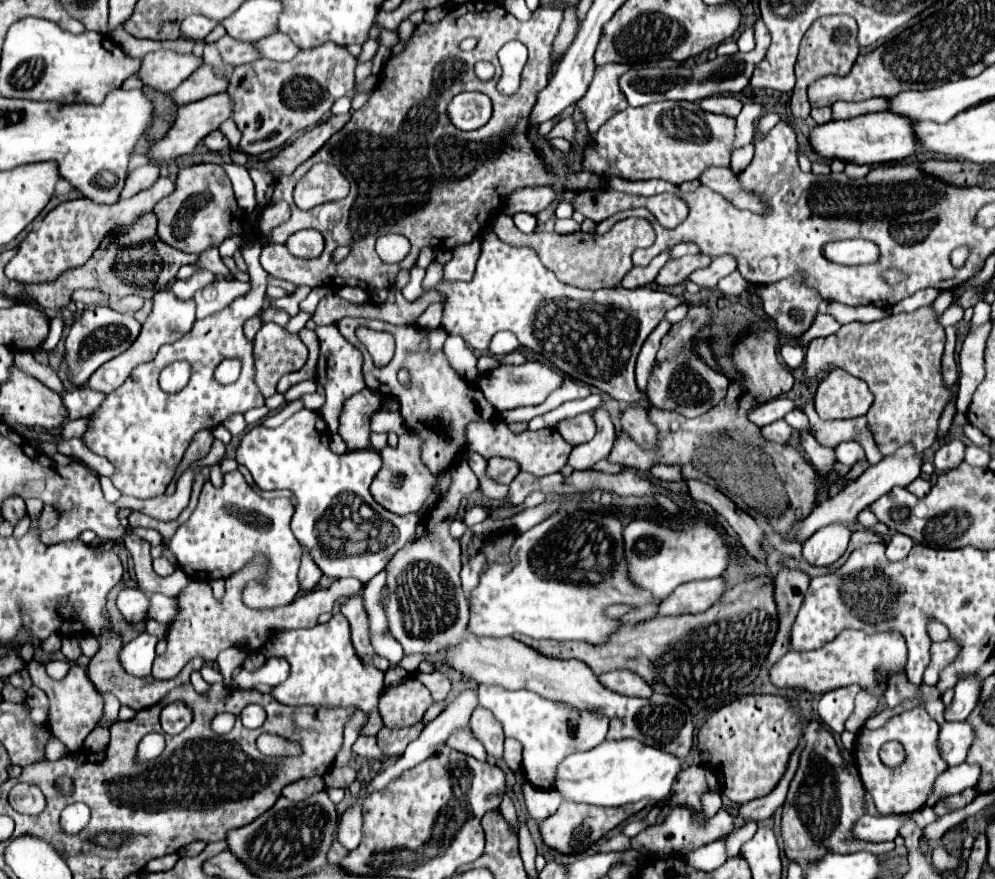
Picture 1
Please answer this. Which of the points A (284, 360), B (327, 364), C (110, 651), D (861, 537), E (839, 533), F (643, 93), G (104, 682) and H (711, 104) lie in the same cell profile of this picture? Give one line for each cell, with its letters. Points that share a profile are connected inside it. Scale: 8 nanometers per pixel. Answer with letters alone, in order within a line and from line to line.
A
B
C G
D
E
F
H

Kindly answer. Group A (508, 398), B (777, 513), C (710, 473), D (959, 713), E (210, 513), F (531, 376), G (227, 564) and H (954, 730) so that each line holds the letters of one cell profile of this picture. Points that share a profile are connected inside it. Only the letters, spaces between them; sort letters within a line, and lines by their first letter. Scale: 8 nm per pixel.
A F
B C
D
E G
H

